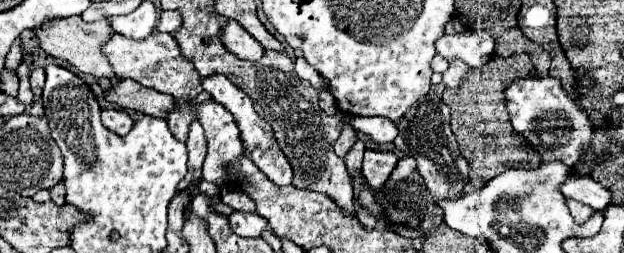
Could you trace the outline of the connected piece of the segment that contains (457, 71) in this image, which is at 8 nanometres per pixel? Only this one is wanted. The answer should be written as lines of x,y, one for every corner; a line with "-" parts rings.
454,58
454,60
450,60
448,70
442,72
442,82
444,82
448,88
456,88
456,86
460,86
460,82
462,82
462,78
468,74
468,70
470,70
470,66
468,66
466,62

